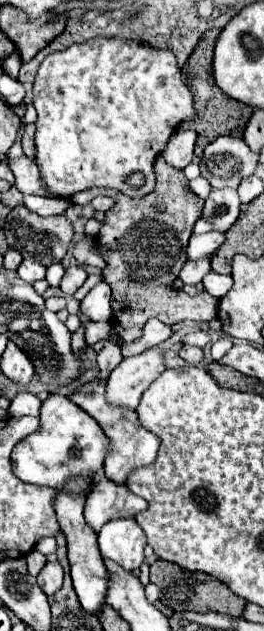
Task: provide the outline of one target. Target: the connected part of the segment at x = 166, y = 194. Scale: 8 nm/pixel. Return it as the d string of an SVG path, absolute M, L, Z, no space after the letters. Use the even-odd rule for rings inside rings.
M160 155L154 161L154 173L156 173L156 187L154 187L154 191L148 193L146 197L140 197L140 199L124 197L124 193L120 193L116 189L87 189L71 197L72 203L78 205L86 205L98 195L114 195L116 197L116 205L106 211L106 219L102 221L102 227L100 227L100 231L96 235L98 243L108 247L108 253L104 255L106 269L102 271L102 277L112 287L112 299L120 305L120 311L118 311L120 317L114 317L114 323L118 321L118 325L122 329L144 327L144 323L150 317L158 317L166 325L176 325L176 323L188 321L188 319L190 321L200 321L200 323L208 323L208 321L212 321L216 317L218 299L212 299L212 297L190 297L188 293L176 289L174 287L174 279L178 275L174 275L170 271L170 269L180 269L184 265L184 261L188 259L186 257L188 239L192 235L194 223L200 219L204 201L188 191L184 173L174 169L174 167L170 167ZM154 203L164 203L166 209L162 213L156 213L152 209Z

